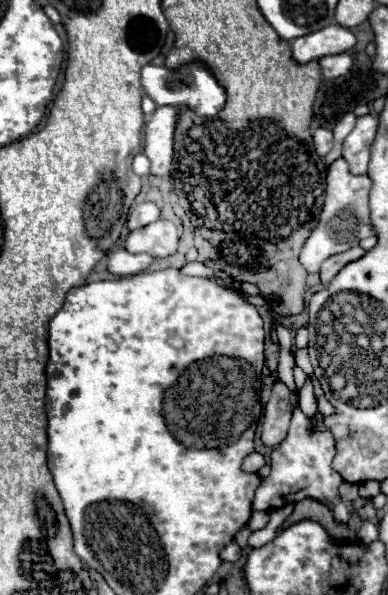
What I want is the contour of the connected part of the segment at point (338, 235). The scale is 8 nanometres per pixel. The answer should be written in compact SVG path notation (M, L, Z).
M338 157L330 167L328 167L328 185L326 185L326 199L324 199L324 209L320 213L318 225L312 229L310 237L306 239L302 253L300 253L300 263L306 267L310 273L318 273L320 263L324 257L342 253L350 247L356 247L360 239L372 235L370 227L370 211L368 211L368 191L372 187L372 181L368 175L354 175L348 169L348 163L344 157Z

